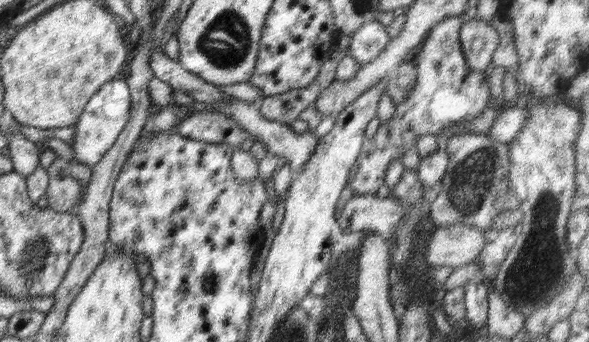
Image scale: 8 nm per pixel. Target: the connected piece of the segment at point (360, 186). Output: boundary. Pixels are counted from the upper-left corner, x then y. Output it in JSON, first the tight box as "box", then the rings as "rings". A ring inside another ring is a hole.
{"box":[347,16,493,195],"rings":[[[450,16],[440,20],[424,38],[422,50],[417,52],[417,56],[411,56],[411,58],[416,58],[415,74],[417,74],[417,81],[415,81],[415,87],[411,88],[411,93],[407,95],[407,99],[395,107],[393,117],[385,124],[380,125],[373,139],[371,141],[364,139],[359,156],[351,167],[347,180],[353,194],[375,195],[378,188],[385,184],[386,171],[392,160],[397,160],[406,150],[413,150],[418,136],[437,134],[440,130],[451,127],[463,130],[467,122],[474,120],[493,104],[489,83],[487,83],[488,71],[471,71],[465,63],[463,49],[461,49],[459,41],[462,21],[460,16]]]}

